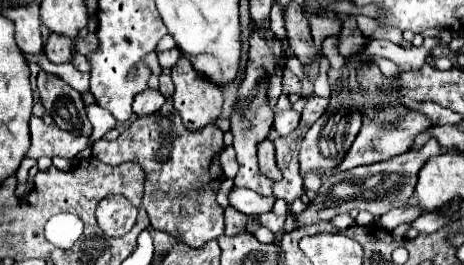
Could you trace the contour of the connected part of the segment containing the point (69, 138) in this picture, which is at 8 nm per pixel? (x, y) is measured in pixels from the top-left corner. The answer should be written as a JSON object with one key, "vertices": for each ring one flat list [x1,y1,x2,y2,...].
{"vertices":[[31,116,29,130,31,130,31,148,25,156,33,160,39,160,41,156,49,156,49,158,61,156,71,160,79,152,83,152,83,148,89,142,85,136,73,136,71,132,61,130,55,124,45,124,37,116]]}

